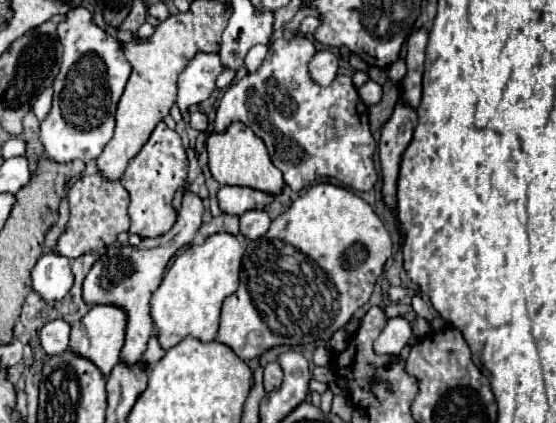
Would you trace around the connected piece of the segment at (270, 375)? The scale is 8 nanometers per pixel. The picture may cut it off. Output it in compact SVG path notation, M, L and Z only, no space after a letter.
M267 363L265 365L265 375L263 375L263 385L265 385L265 391L271 393L275 391L283 381L283 371L279 367L279 363Z

